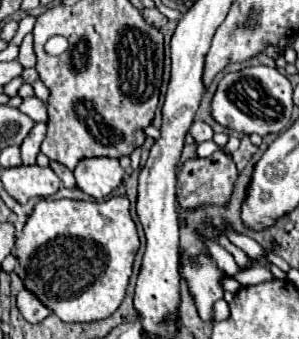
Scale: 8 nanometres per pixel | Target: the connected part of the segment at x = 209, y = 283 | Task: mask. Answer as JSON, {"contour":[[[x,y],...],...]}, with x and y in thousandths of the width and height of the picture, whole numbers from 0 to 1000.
{"contour":[[[659,755],[652,773],[619,773],[605,802],[632,832],[666,932],[692,950],[712,950],[712,897],[746,879],[746,855],[732,844],[746,802],[719,791],[692,755]]]}

